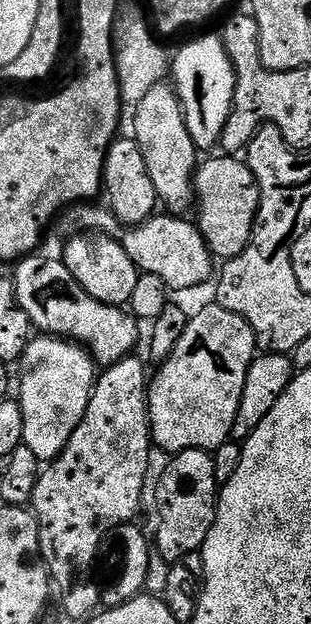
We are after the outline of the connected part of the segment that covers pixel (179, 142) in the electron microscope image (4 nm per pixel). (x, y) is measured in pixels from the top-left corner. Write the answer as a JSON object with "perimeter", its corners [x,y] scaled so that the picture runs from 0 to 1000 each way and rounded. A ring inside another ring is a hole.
{"perimeter":[[[543,133],[489,138],[437,176],[434,212],[424,223],[444,231],[489,285],[518,332],[547,343],[598,343],[627,325],[624,279],[643,261],[643,239],[605,215],[605,196],[585,181],[585,165]]]}

